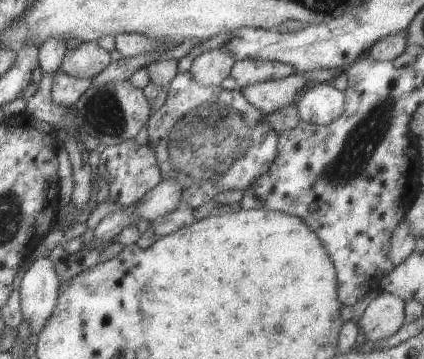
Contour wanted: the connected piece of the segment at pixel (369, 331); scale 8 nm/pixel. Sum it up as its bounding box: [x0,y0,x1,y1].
[356,292,405,341]

